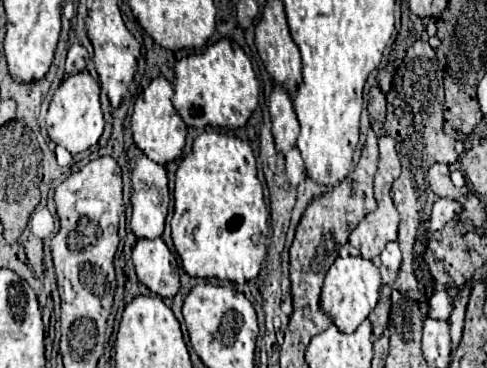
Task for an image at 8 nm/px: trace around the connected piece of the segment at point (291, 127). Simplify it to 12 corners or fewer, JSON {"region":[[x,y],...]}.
{"region":[[275,83],[269,113],[279,153],[295,147],[299,123],[289,93]]}

